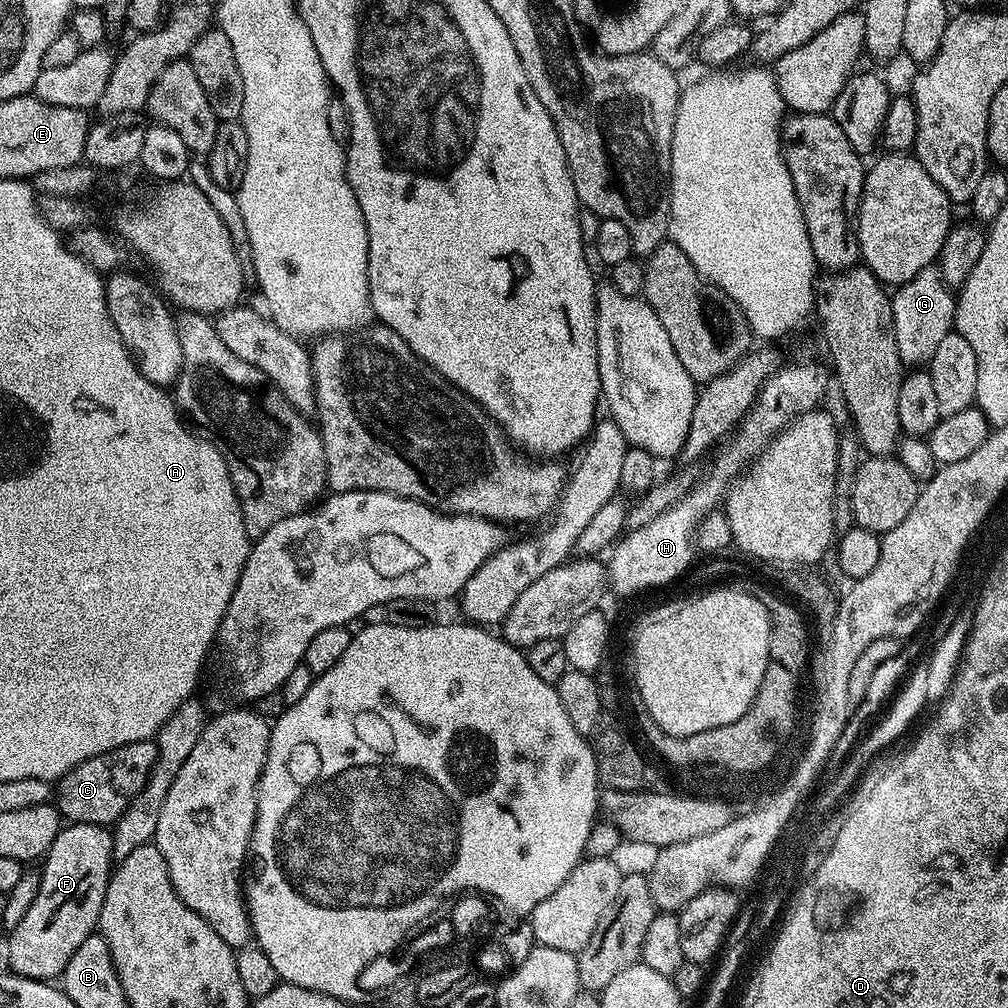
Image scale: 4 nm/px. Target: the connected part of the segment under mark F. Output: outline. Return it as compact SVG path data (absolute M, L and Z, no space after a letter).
M69 823L54 838L43 864L44 868L39 869L38 898L30 902L26 918L11 929L7 967L17 976L52 982L63 977L74 950L97 931L108 878L114 867L111 831L102 824Z

